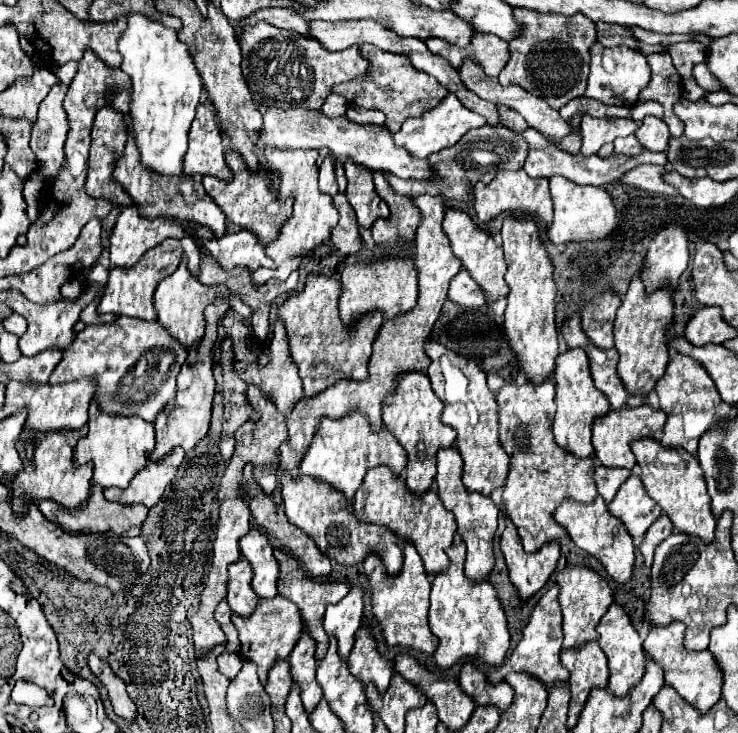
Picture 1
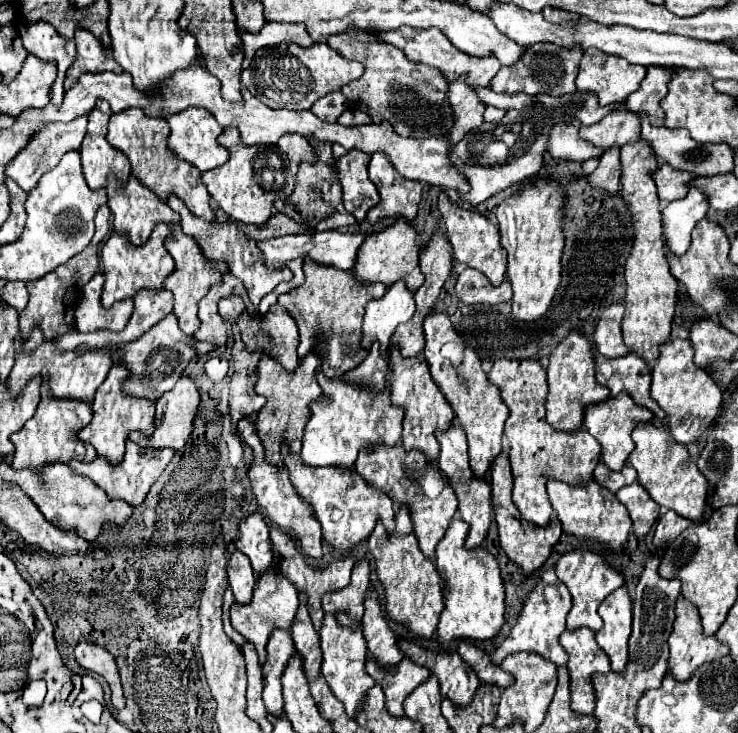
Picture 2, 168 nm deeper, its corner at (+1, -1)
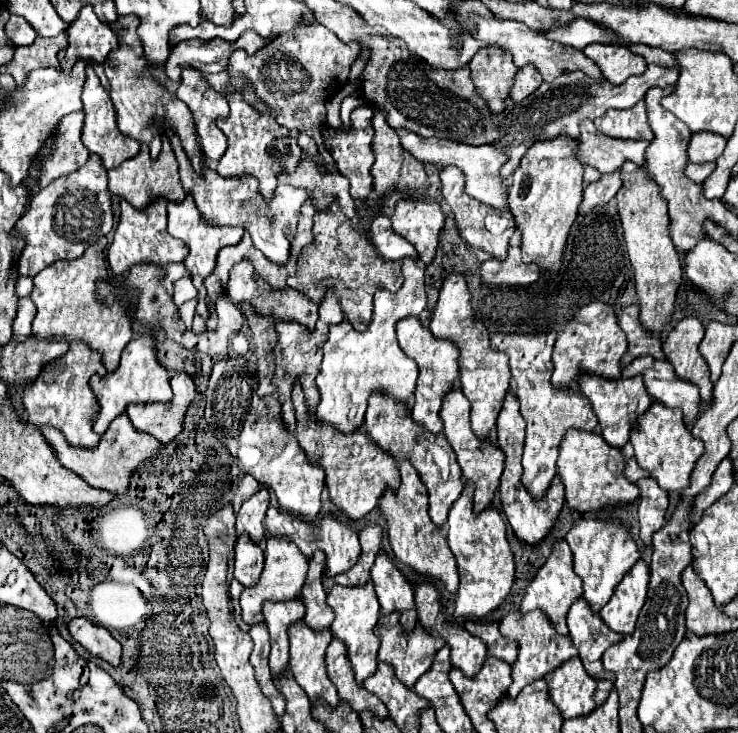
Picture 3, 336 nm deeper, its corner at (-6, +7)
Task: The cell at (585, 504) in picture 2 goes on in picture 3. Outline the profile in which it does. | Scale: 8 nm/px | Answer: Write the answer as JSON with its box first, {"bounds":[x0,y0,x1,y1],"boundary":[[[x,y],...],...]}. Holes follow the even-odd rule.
{"bounds":[556,428,638,512],"boundary":[[[570,428],[560,442],[560,456],[556,466],[564,482],[566,504],[580,512],[596,512],[604,506],[614,506],[616,502],[634,502],[638,498],[638,486],[624,476],[626,458],[622,450],[608,446],[596,432]]]}

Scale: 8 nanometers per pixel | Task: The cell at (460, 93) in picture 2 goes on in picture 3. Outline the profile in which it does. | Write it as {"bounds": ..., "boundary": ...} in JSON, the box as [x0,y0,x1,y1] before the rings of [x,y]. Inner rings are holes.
{"bounds":[468,46,518,114],"boundary":[[[486,46],[478,50],[468,66],[472,70],[476,90],[486,98],[488,108],[494,114],[502,112],[506,108],[504,100],[510,96],[510,82],[514,82],[514,74],[518,72],[510,54],[506,54],[506,50],[498,50],[498,46]]]}

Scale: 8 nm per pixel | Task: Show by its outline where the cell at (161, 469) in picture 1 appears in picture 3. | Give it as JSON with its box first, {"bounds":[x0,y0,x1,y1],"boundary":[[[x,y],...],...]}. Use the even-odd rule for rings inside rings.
{"bounds":[42,414,162,494],"boundary":[[[126,414],[114,418],[114,422],[108,426],[106,434],[100,438],[98,446],[94,448],[80,448],[80,446],[68,446],[66,438],[62,438],[62,434],[58,434],[58,430],[50,428],[50,426],[42,426],[42,436],[46,440],[50,440],[50,446],[56,454],[56,458],[60,460],[60,464],[64,468],[70,468],[72,472],[76,472],[80,478],[84,478],[90,486],[100,488],[100,490],[108,490],[114,494],[122,494],[128,484],[130,484],[130,476],[132,472],[148,458],[156,458],[162,450],[162,444],[154,438],[150,438],[148,434],[138,434],[134,430],[134,426],[130,426],[130,420]]]}

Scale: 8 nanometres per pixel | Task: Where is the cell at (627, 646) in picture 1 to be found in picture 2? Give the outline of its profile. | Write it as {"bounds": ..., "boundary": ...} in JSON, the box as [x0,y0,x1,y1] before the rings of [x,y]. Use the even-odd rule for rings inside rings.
{"bounds":[595,588,631,672],"boundary":[[[619,588],[599,606],[599,616],[603,618],[603,628],[595,634],[597,644],[611,660],[611,670],[619,672],[627,666],[627,642],[631,636],[631,598],[627,588]]]}

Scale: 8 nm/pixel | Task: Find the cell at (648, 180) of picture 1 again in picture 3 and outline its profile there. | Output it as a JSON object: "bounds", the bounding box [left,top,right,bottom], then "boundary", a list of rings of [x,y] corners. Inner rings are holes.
{"bounds":[686,162,714,182],"boundary":[[[688,162],[688,166],[686,166],[686,176],[694,182],[704,182],[712,172],[714,172],[714,162],[706,162],[706,164]]]}

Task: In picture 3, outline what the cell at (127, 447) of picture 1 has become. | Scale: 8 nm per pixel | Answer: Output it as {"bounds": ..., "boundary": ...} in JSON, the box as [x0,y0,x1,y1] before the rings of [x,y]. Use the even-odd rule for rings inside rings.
{"bounds":[90,334,172,434],"boundary":[[[142,334],[134,340],[130,340],[130,344],[126,346],[126,350],[122,352],[120,358],[120,366],[118,370],[114,370],[114,374],[104,374],[104,376],[96,376],[90,378],[90,386],[94,390],[94,394],[98,396],[100,402],[100,414],[94,422],[94,432],[104,434],[108,424],[126,410],[128,404],[150,404],[150,402],[170,402],[172,398],[172,390],[170,390],[170,376],[166,372],[166,368],[162,368],[158,364],[158,344],[154,334]]]}

